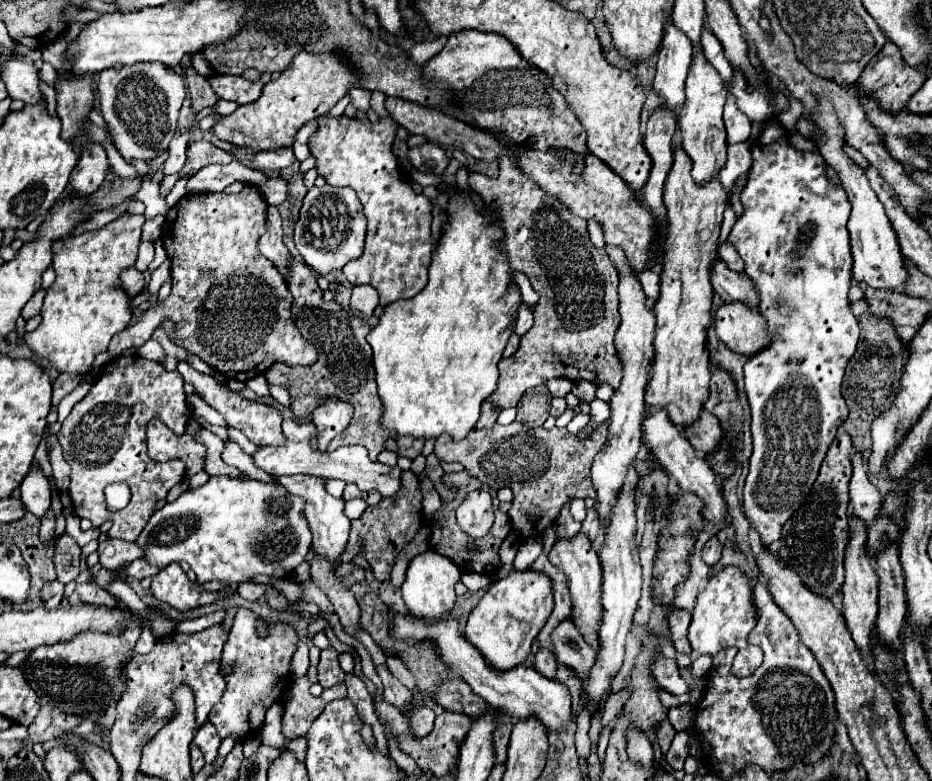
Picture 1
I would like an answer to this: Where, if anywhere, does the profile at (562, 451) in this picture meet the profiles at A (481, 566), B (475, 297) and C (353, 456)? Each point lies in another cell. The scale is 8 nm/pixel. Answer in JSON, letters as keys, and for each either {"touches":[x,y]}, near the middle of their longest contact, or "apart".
{"A":{"touches":[510,522]},"B":{"touches":[452,437]},"C":"apart"}

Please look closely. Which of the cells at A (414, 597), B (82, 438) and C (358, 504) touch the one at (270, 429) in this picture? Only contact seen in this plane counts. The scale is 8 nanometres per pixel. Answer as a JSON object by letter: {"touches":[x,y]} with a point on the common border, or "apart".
{"A":"apart","B":{"touches":[181,375]},"C":"apart"}

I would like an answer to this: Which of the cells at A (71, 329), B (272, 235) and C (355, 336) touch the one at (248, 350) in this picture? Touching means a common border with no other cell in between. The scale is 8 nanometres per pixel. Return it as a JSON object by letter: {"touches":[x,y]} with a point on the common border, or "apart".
{"A":{"touches":[115,334]},"B":{"touches":[262,253]},"C":{"touches":[299,333]}}

